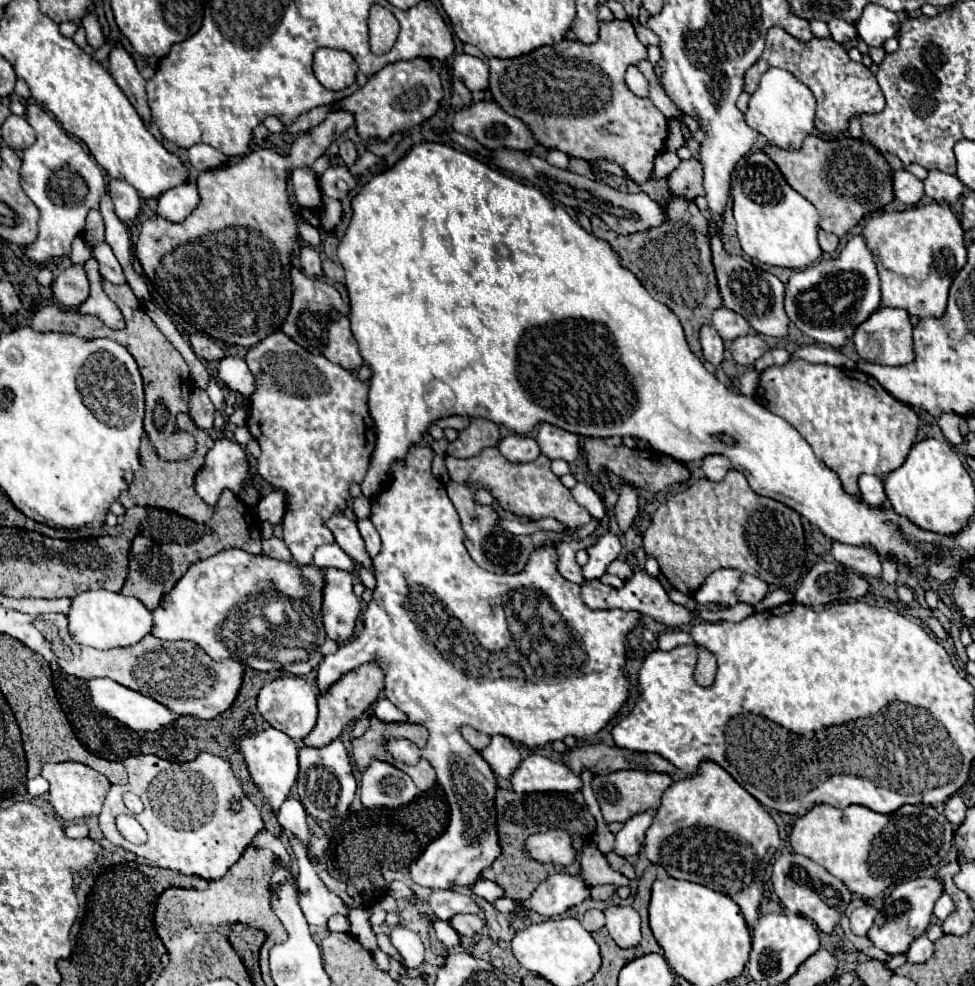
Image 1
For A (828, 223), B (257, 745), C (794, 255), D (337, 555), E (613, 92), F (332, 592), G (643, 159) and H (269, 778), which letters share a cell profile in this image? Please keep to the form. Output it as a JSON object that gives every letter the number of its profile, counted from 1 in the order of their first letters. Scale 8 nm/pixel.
{"A":1,"B":2,"C":3,"D":4,"E":5,"F":6,"G":5,"H":2}

